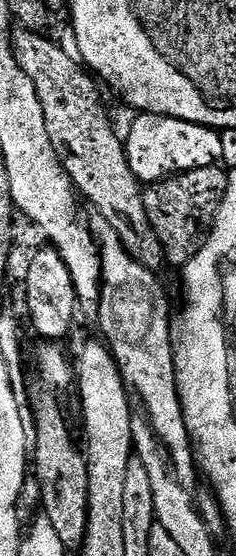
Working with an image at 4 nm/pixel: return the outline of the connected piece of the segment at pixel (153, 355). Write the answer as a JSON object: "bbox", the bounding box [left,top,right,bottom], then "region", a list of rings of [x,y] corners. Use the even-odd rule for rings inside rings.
{"bbox":[89,214,197,489],"region":[[[98,214],[92,216],[93,218],[90,217],[89,220],[89,227],[98,243],[99,257],[103,263],[103,282],[99,289],[99,310],[97,313],[99,326],[103,330],[102,337],[111,353],[115,355],[115,361],[122,368],[130,387],[134,391],[136,388],[143,395],[143,400],[147,403],[146,415],[149,417],[151,425],[154,426],[155,433],[162,440],[163,447],[167,450],[175,476],[187,489],[194,489],[195,472],[197,476],[197,452],[193,447],[191,432],[187,429],[175,381],[175,348],[173,347],[173,332],[171,336],[171,304],[167,301],[167,292],[163,289],[162,282],[155,277],[158,275],[128,252],[127,247],[121,242],[117,230],[113,230],[113,226],[109,226],[109,222],[105,222],[103,216]]]}

